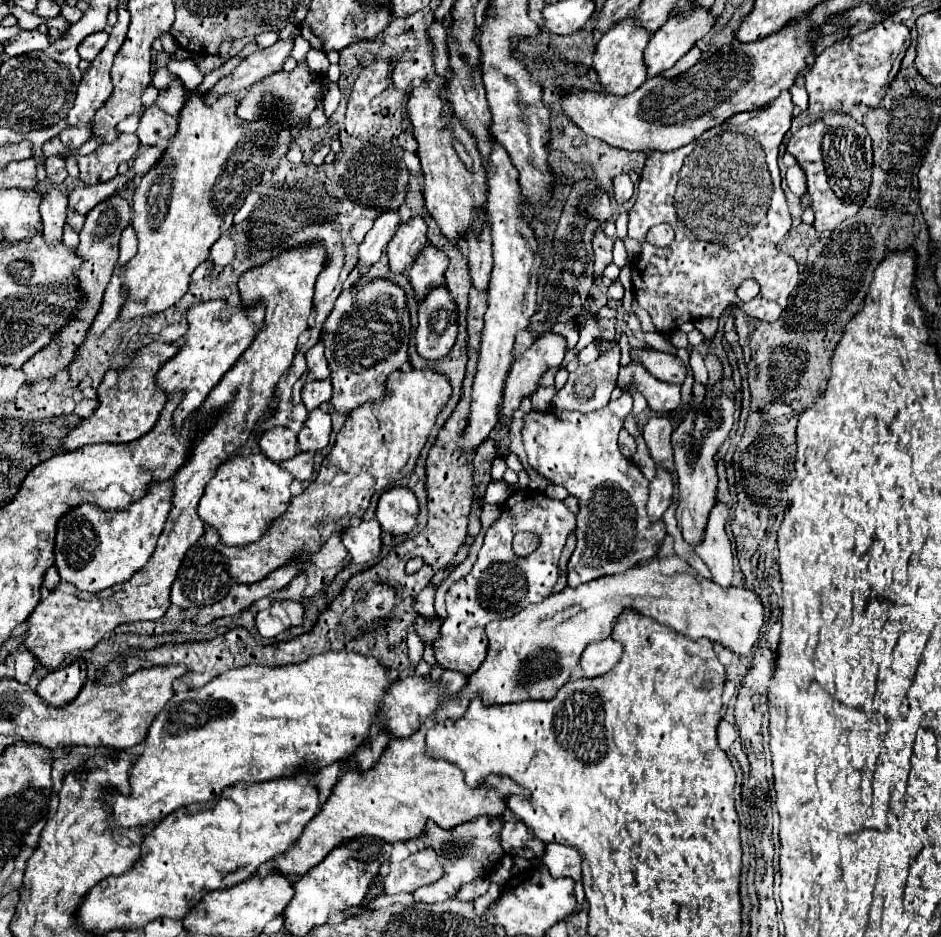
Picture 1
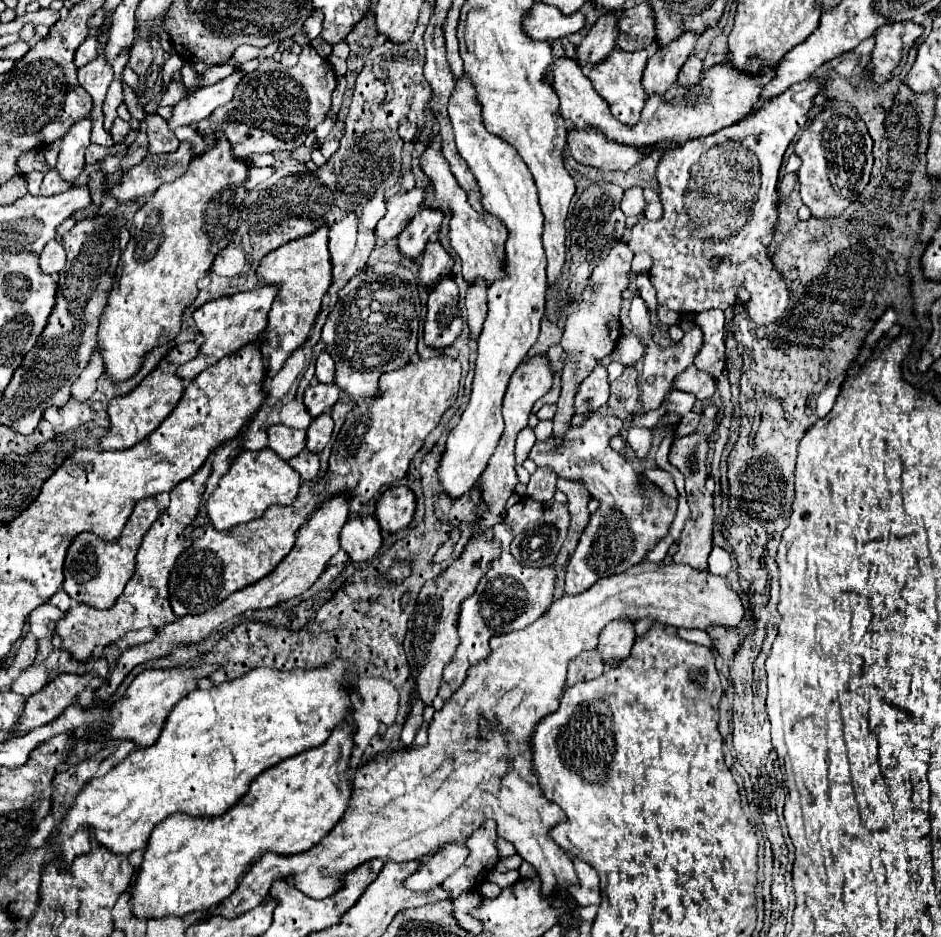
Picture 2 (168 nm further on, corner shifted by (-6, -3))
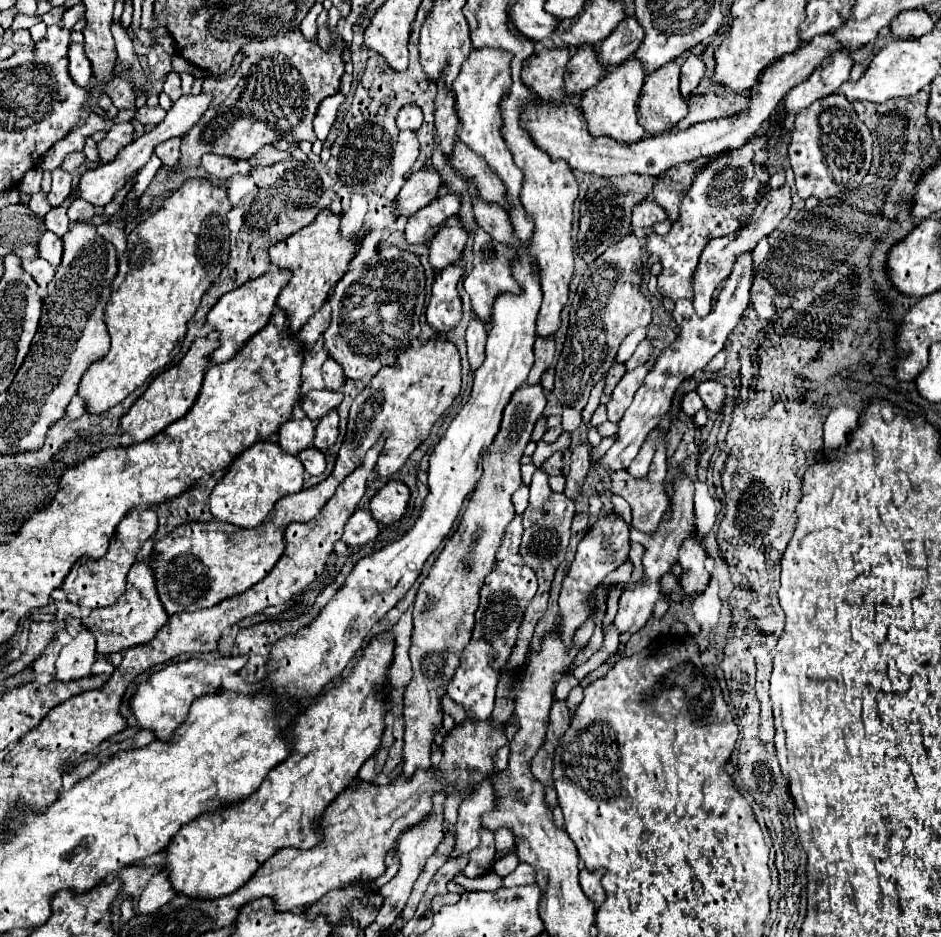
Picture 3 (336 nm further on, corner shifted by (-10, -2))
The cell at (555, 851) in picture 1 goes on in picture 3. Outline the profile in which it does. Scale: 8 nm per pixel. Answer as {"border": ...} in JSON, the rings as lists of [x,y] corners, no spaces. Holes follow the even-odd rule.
{"border":[[[582,870],[580,872],[580,886],[582,886],[584,894],[594,900],[596,908],[600,908],[604,904],[604,900],[606,900],[606,892],[604,892],[604,888],[600,884],[600,878],[602,878],[600,870],[594,870],[594,872]]]}

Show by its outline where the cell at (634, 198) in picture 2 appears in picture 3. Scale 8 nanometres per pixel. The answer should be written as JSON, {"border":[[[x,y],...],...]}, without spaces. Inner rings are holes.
{"border":[[[642,200],[632,210],[632,226],[652,226],[654,222],[666,220],[666,212],[654,200]]]}

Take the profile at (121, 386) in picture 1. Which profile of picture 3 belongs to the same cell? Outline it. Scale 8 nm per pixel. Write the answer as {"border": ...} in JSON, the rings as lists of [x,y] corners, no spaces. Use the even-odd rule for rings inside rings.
{"border":[[[196,338],[192,342],[188,354],[176,366],[164,370],[162,374],[158,374],[150,382],[148,390],[132,404],[132,408],[126,412],[126,416],[120,418],[120,426],[130,436],[132,442],[142,442],[142,440],[148,440],[148,438],[156,436],[158,432],[162,432],[162,428],[166,428],[174,420],[182,418],[190,410],[190,406],[194,404],[194,400],[200,392],[204,370],[210,366],[210,356],[208,354],[214,352],[216,348],[218,348],[218,340]]]}

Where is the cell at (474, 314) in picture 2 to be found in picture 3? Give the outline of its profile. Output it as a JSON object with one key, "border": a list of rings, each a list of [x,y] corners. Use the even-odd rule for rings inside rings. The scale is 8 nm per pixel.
{"border":[[[476,314],[472,316],[470,324],[468,324],[468,332],[466,332],[466,344],[468,344],[468,358],[470,358],[470,366],[472,370],[476,370],[482,362],[484,362],[484,344],[486,344],[486,324],[482,324],[482,320],[476,318]]]}

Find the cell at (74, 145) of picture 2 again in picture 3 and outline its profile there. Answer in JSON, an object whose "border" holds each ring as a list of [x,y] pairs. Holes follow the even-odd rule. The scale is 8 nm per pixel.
{"border":[[[62,168],[52,170],[52,190],[48,194],[50,204],[60,206],[70,196],[70,192],[72,192],[72,174]]]}

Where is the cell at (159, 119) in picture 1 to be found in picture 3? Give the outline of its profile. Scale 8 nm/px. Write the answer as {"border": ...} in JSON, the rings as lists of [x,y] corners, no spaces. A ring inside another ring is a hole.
{"border":[[[170,138],[170,140],[162,142],[162,144],[158,144],[156,150],[154,150],[154,154],[162,160],[164,166],[170,166],[170,168],[178,166],[178,158],[180,158],[180,138]]]}

